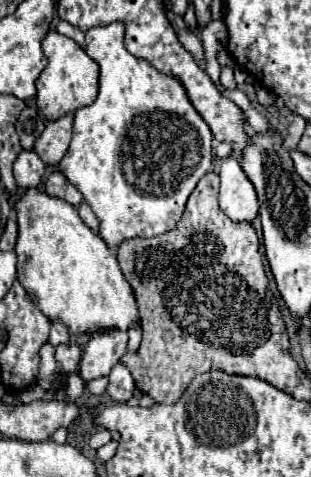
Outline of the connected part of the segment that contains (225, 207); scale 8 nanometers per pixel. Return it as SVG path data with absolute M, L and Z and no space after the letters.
M235 157L223 159L219 177L221 177L219 191L221 211L235 223L253 223L259 211L257 195Z

